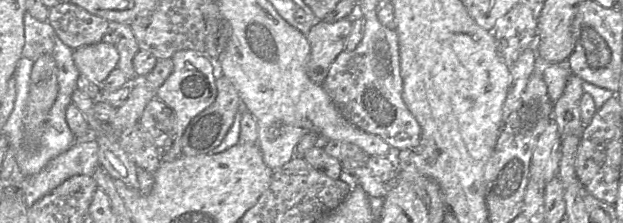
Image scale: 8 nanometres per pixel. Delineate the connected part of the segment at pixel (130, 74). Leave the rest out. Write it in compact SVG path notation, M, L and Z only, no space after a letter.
M109 22L110 29L119 35L119 41L115 45L119 52L117 67L125 74L129 83L136 83L143 77L138 77L133 68L133 58L139 51L138 43L128 23Z

